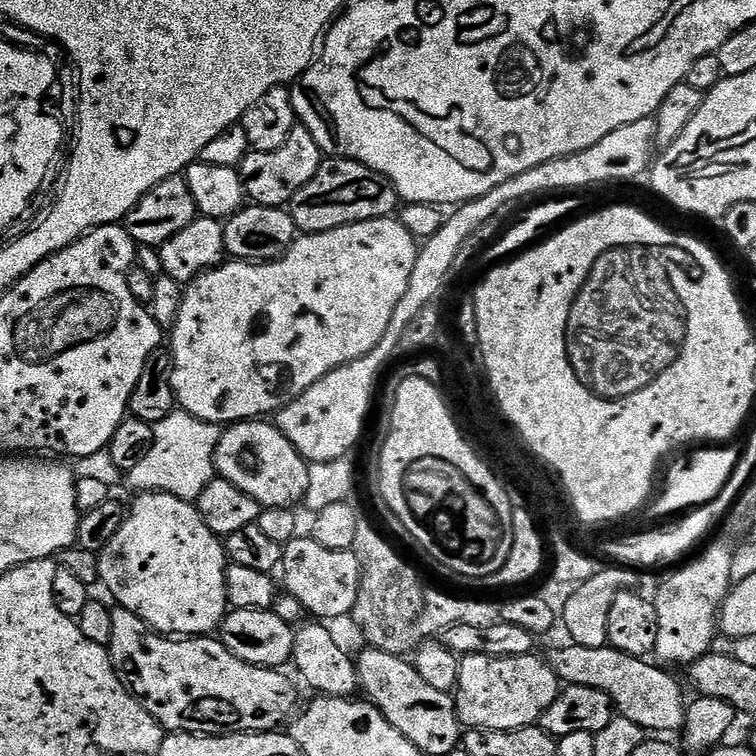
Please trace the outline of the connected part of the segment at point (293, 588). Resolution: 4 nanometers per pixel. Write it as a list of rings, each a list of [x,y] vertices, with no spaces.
[[[297,535],[295,540],[283,545],[284,557],[279,571],[284,572],[287,595],[295,598],[297,605],[309,612],[309,617],[327,622],[343,615],[352,615],[354,602],[358,602],[360,563],[351,550],[326,550],[307,535]]]

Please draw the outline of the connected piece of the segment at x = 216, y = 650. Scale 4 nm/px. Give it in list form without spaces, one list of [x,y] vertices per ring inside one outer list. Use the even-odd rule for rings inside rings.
[[[119,606],[112,608],[112,617],[114,635],[106,647],[112,655],[114,670],[137,702],[169,733],[235,736],[238,732],[275,732],[293,719],[297,711],[296,688],[283,676],[283,671],[242,662],[242,658],[238,658],[216,638],[169,638],[153,632],[146,622],[142,622],[142,618],[138,618],[138,614]]]

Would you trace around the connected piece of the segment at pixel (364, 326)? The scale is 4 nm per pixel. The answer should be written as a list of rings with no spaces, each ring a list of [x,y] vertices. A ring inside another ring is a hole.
[[[385,218],[347,224],[325,232],[301,235],[288,247],[286,255],[279,256],[278,259],[265,264],[251,264],[245,260],[229,259],[220,267],[204,272],[197,280],[192,281],[184,288],[184,297],[176,325],[170,329],[170,336],[172,336],[172,348],[170,347],[172,389],[176,395],[177,405],[183,411],[194,414],[194,418],[202,418],[202,422],[221,426],[231,426],[242,420],[264,418],[269,414],[279,412],[287,404],[297,400],[302,393],[310,390],[310,386],[314,386],[314,382],[318,382],[335,368],[341,368],[343,364],[349,364],[370,354],[370,350],[374,350],[374,346],[378,346],[378,342],[382,342],[382,338],[390,326],[390,318],[394,318],[394,310],[398,307],[398,301],[402,298],[402,294],[406,294],[406,286],[410,286],[410,274],[414,274],[417,251],[418,241],[410,234],[410,230],[406,230],[406,226],[402,226],[399,219]]]

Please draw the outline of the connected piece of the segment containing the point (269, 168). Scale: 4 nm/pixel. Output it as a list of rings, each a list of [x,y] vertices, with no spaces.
[[[296,126],[278,150],[265,153],[249,151],[248,157],[240,163],[238,169],[247,199],[262,206],[287,206],[294,194],[298,194],[298,190],[302,190],[302,186],[306,186],[306,182],[310,182],[310,178],[318,174],[321,159],[322,153],[318,142],[314,142],[314,134],[310,134],[310,130],[302,126]]]

